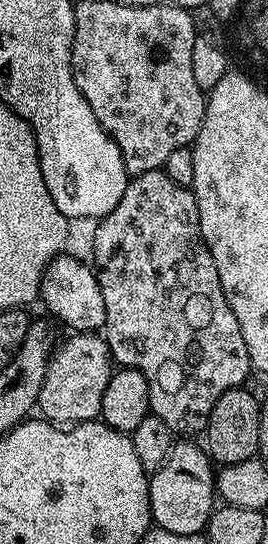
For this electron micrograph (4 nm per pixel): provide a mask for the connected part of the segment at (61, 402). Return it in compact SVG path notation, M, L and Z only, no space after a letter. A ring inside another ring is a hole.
M78 332L70 337L70 340L62 339L50 356L37 399L40 415L58 426L72 426L98 419L103 406L103 390L107 390L109 377L115 371L104 335Z

